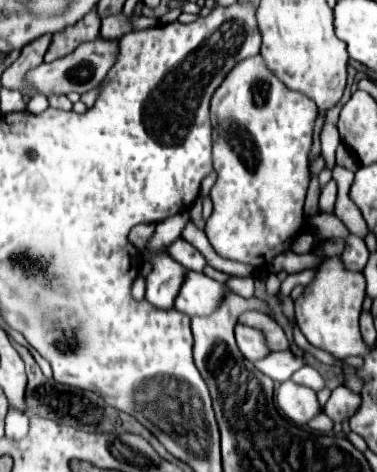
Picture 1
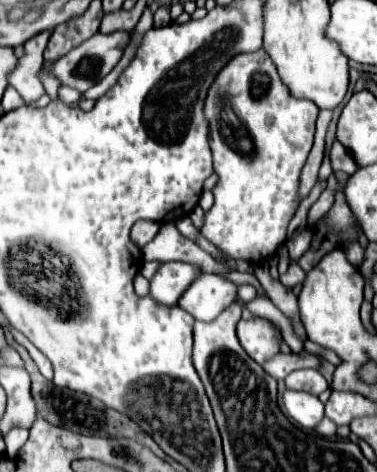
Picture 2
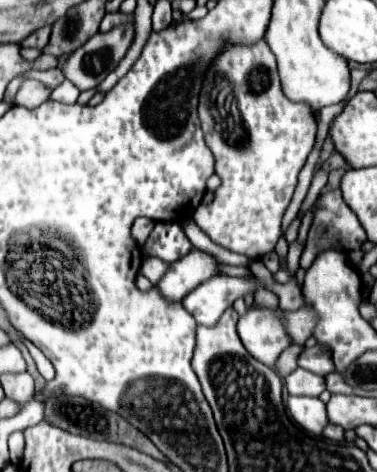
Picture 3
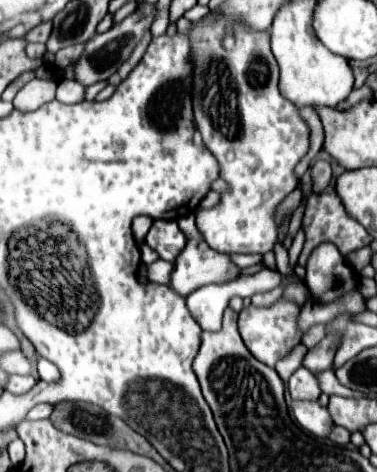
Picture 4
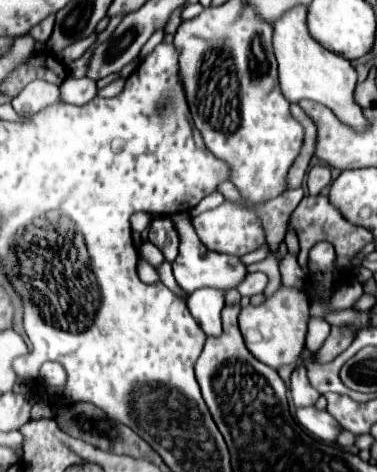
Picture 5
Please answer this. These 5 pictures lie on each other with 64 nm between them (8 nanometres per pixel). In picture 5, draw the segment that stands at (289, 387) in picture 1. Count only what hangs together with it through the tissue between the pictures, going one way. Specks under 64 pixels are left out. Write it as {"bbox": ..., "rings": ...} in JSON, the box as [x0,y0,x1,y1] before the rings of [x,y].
{"bbox":[296,406,340,442],"rings":[[[306,406],[306,408],[298,408],[296,416],[298,416],[298,422],[306,430],[310,430],[316,438],[320,438],[324,442],[334,442],[336,432],[340,432],[340,426],[328,414],[328,410],[318,410],[316,406]]]}

